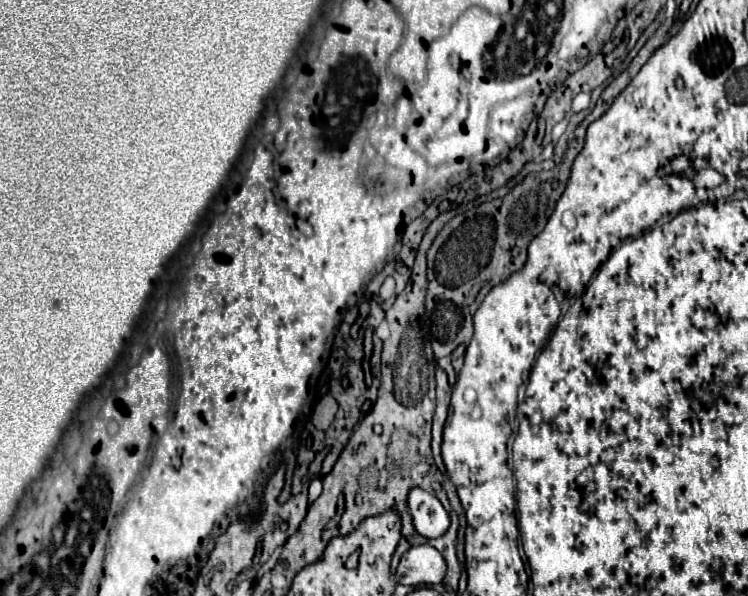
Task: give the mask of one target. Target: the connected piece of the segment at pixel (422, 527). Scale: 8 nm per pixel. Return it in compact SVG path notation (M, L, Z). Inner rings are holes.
M412 488L408 496L408 506L414 520L414 528L424 538L438 538L448 530L450 516L434 494L422 488Z

